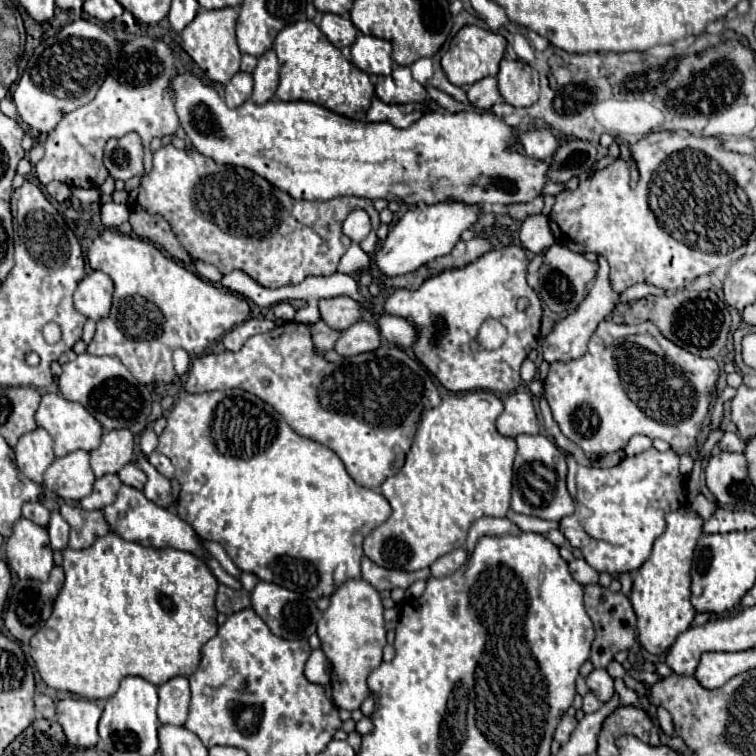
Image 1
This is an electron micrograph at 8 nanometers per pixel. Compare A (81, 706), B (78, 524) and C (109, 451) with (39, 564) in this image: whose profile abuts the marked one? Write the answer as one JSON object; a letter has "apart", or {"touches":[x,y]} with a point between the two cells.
{"A":"apart","B":"apart","C":"apart"}

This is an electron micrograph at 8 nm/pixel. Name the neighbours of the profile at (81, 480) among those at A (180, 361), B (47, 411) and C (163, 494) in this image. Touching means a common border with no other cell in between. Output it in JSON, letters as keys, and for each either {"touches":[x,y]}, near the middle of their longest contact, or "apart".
{"A":"apart","B":{"touches":[72,451]},"C":"apart"}

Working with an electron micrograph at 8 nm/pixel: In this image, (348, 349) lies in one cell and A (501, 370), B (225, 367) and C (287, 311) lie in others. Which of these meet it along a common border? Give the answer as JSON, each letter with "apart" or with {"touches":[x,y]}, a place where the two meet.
{"A":"apart","B":{"touches":[364,353]},"C":"apart"}

